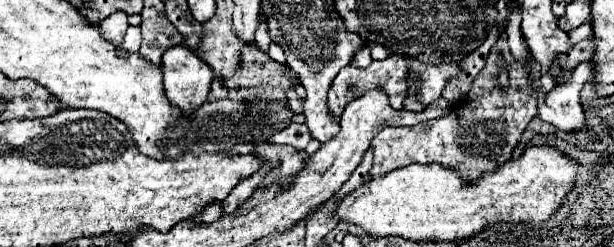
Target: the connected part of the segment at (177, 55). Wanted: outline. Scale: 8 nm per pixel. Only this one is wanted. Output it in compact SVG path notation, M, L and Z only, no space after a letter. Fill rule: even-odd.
M179 45L163 53L163 83L165 95L183 115L199 109L211 89L213 71L189 47Z

